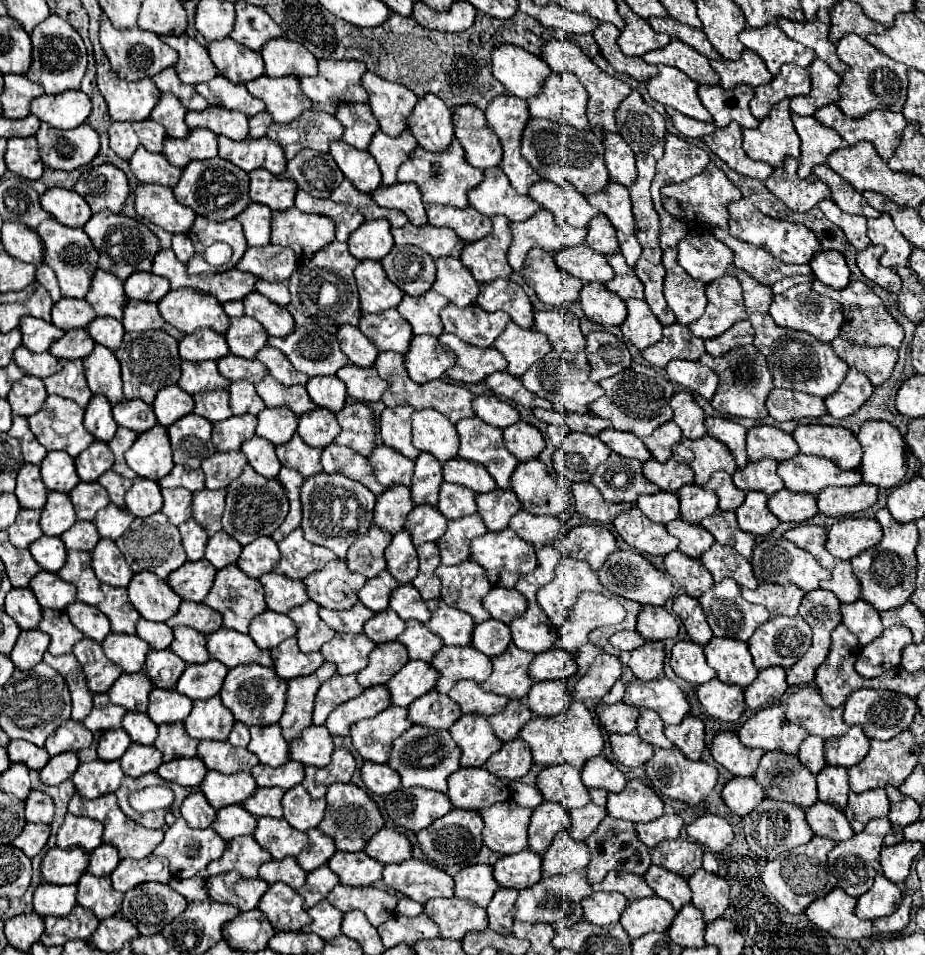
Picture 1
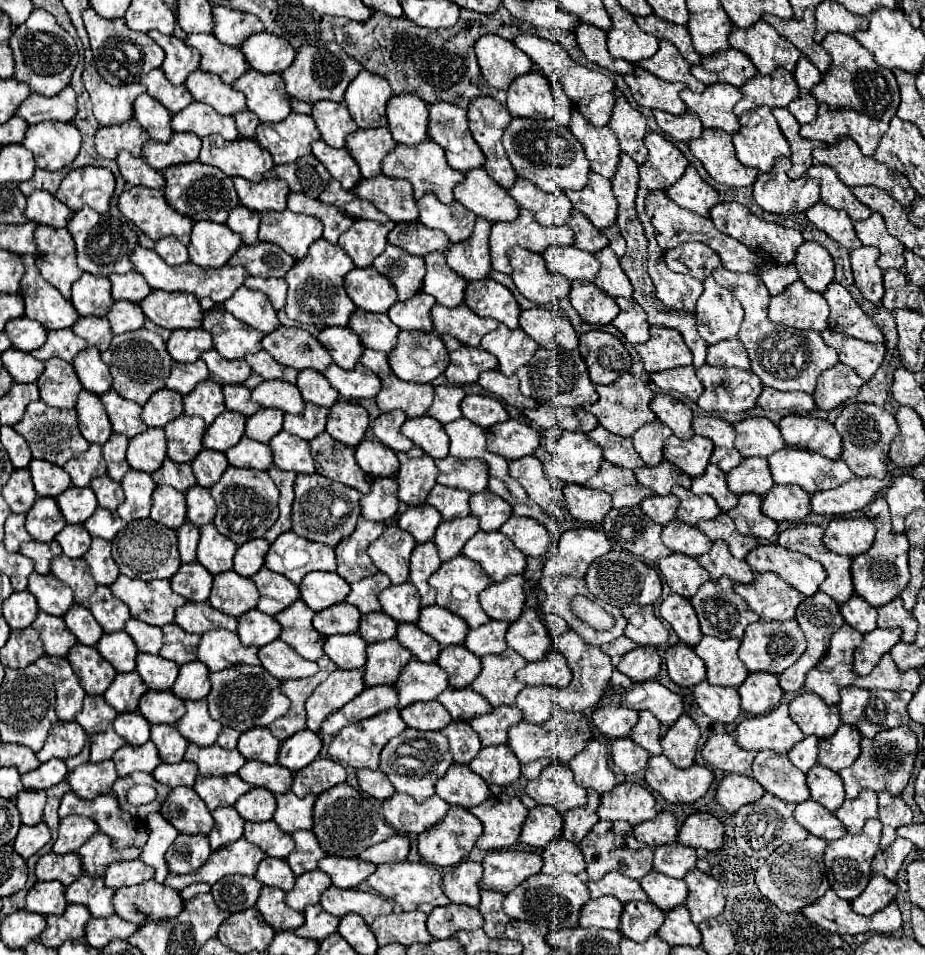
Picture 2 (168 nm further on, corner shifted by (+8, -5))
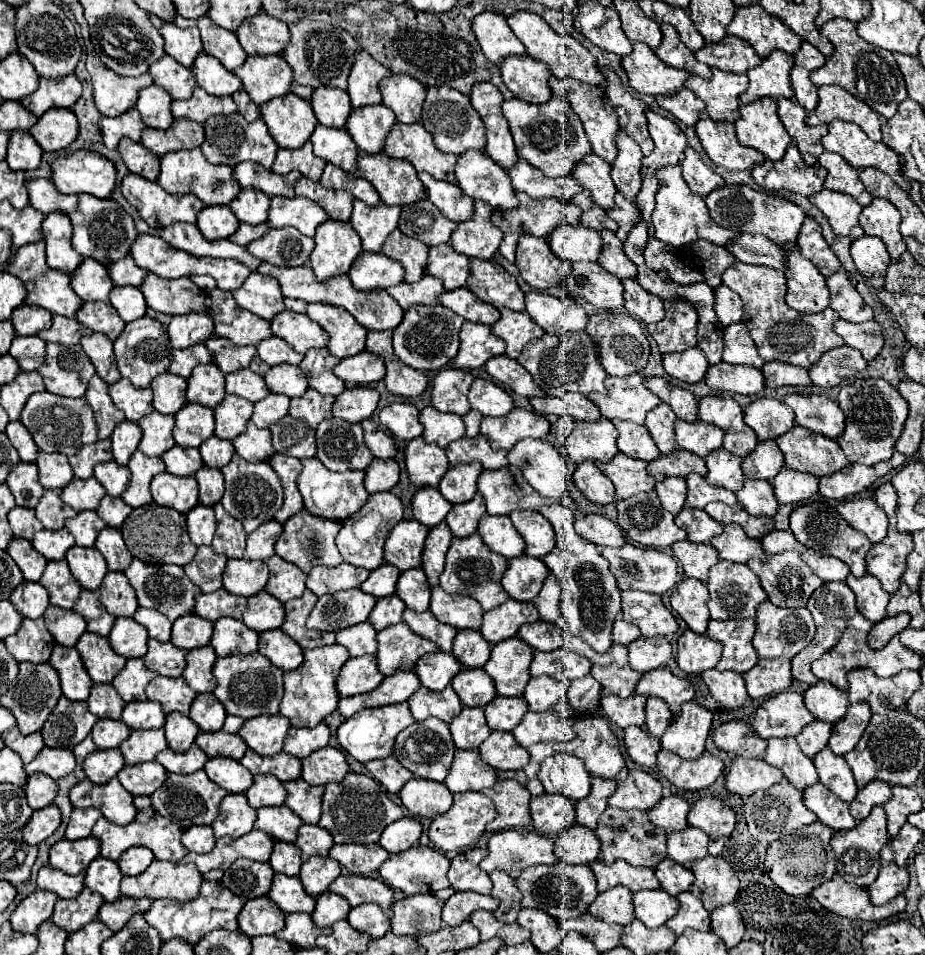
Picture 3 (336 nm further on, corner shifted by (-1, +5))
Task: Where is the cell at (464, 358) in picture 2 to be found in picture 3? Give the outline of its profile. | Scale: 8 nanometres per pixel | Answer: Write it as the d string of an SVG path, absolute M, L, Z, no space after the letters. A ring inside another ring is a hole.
M465 322L461 328L461 346L453 358L455 366L461 370L481 368L491 356L505 354L505 342L491 334L489 326Z

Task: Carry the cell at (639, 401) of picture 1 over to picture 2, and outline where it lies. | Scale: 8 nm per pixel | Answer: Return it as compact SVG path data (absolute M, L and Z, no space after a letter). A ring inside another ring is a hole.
M624 372L616 384L610 384L610 386L596 386L596 392L598 392L598 402L594 404L586 404L584 410L594 414L600 422L600 426L604 426L606 430L614 432L614 434L620 434L620 436L632 436L640 426L644 424L650 424L656 420L656 414L650 410L650 400L654 398L652 390L634 374L630 372Z

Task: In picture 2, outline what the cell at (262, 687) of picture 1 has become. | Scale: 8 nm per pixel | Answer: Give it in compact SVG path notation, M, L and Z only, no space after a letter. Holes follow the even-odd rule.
M232 666L210 674L212 690L208 694L210 716L224 726L246 732L256 726L270 726L276 718L284 716L290 700L280 692L280 680L270 676L262 666Z

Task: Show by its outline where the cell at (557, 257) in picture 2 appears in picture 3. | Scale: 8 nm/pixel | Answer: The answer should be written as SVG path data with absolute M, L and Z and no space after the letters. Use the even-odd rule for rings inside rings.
M563 224L549 236L551 250L565 262L595 262L601 252L601 236L597 230L581 224Z

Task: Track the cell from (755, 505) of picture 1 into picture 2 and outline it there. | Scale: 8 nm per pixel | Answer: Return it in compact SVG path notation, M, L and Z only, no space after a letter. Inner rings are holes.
M742 494L738 496L738 506L728 510L728 516L734 520L738 532L756 536L758 540L768 540L778 524L760 512L760 496L758 494Z

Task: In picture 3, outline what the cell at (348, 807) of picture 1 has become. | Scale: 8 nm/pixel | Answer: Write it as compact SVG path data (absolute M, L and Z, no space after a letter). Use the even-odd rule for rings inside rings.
M349 772L343 782L331 782L325 786L323 796L323 814L319 820L319 826L331 832L335 844L371 844L379 842L379 836L383 828L387 828L391 822L403 818L403 810L393 804L387 794L381 790L381 786L363 774Z

